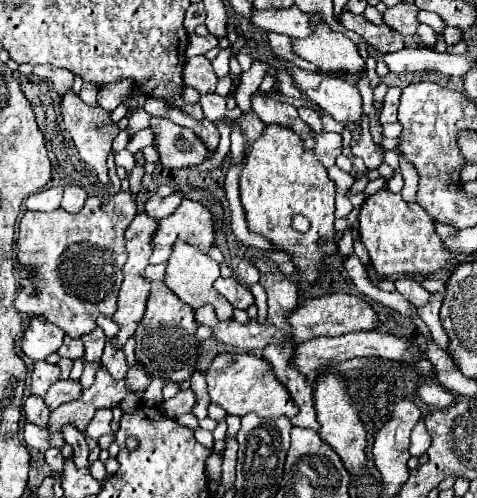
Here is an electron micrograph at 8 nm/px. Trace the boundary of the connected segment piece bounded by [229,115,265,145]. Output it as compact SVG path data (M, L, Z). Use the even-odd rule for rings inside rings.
M243 115L243 117L239 117L235 121L229 121L229 123L239 123L241 125L243 137L245 137L247 145L253 143L263 133L263 129L265 129L265 123L257 115Z

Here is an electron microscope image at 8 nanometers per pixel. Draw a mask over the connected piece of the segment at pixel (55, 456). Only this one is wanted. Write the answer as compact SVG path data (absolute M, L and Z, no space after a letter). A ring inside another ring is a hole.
M47 449L47 451L45 451L45 461L47 461L47 465L53 469L53 473L61 473L61 471L63 471L65 459L61 457L61 451L59 451L59 449Z

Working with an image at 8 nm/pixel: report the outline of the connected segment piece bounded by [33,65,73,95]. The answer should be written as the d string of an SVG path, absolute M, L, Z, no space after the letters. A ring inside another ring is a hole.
M37 65L33 69L33 73L41 79L49 81L59 95L65 95L73 85L73 73L67 71L67 69L57 69L53 65Z

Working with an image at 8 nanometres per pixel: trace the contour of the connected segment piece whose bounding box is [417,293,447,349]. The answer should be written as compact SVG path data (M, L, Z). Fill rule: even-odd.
M431 293L429 305L427 305L427 307L419 307L419 309L417 309L417 315L427 323L427 327L429 327L429 331L431 331L435 343L437 343L441 349L445 349L445 347L447 347L447 343L445 343L447 337L445 337L445 331L443 331L443 327L441 327L441 323L439 323L439 307L441 307L441 295L439 295L439 293Z

